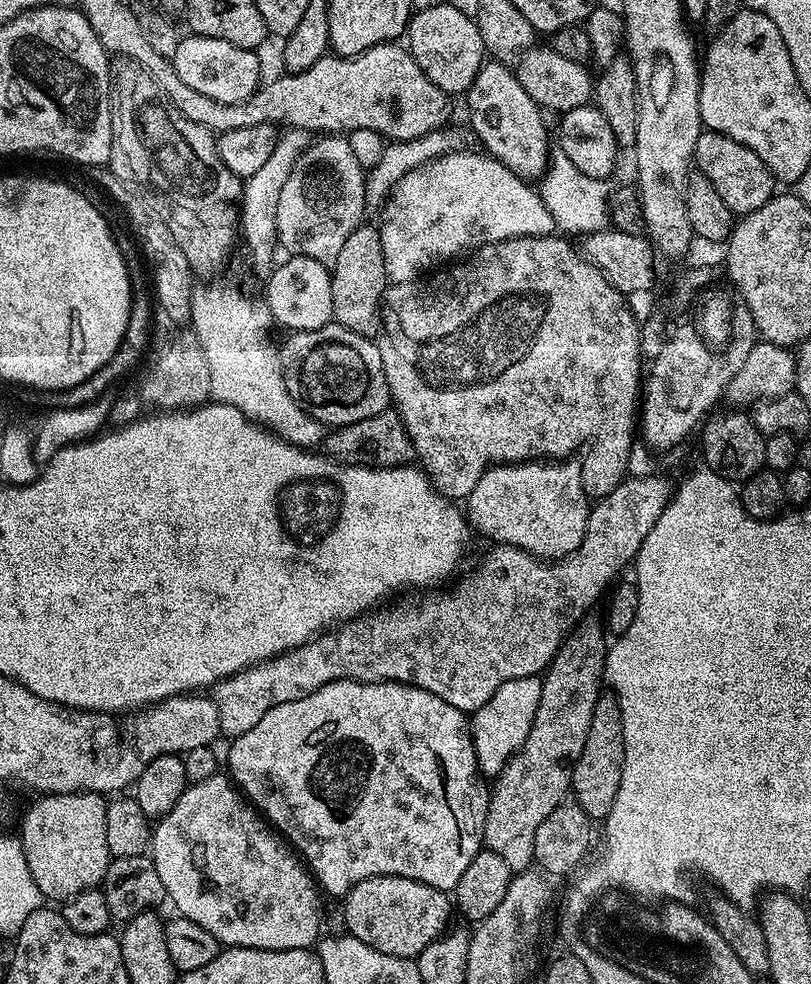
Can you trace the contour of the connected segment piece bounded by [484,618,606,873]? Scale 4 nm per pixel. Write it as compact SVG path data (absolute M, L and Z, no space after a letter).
M591 618L585 619L561 644L559 652L543 673L542 698L538 702L538 710L532 720L530 734L526 734L526 742L522 747L512 753L491 789L488 813L484 823L484 844L487 851L498 854L498 858L502 858L502 862L506 862L506 866L510 866L513 873L523 872L533 867L536 859L534 834L538 834L538 826L542 826L545 818L559 804L569 799L572 771L578 762L578 754L582 754L582 746L586 746L586 734L590 731L590 718L594 718L594 706L602 695L600 684L602 688L606 628L601 621L600 624Z

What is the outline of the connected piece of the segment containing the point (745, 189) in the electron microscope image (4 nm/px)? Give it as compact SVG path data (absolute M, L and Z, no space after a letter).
M701 131L696 143L694 157L695 167L699 175L710 178L710 186L718 190L722 202L733 214L747 214L758 210L777 191L778 184L772 175L772 171L746 146L734 142L734 138L724 136L721 132Z

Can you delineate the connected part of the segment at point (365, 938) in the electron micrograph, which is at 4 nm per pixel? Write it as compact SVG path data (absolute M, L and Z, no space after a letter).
M401 876L366 878L366 882L358 882L358 886L348 891L342 904L344 924L348 927L345 929L358 938L358 942L366 942L366 946L374 946L374 950L387 956L407 960L415 960L426 946L430 946L430 942L449 931L453 923L452 912L454 916L454 904L449 893Z

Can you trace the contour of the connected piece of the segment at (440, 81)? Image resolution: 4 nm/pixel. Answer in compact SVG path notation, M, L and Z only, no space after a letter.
M430 6L413 11L406 29L406 47L418 62L422 74L426 74L426 78L430 78L430 82L434 82L434 86L438 86L449 94L467 93L474 78L478 78L478 70L486 63L482 34L478 30L475 19L462 14L462 10L458 10L454 6Z

